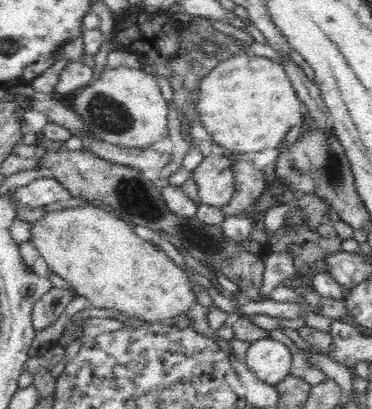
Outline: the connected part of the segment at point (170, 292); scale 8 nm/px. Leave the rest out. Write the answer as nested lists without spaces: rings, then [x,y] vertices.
[[[95,203],[83,207],[71,207],[62,211],[49,211],[31,227],[31,243],[37,248],[49,270],[70,282],[73,291],[88,300],[88,305],[98,308],[113,308],[127,317],[136,317],[141,322],[170,323],[180,313],[194,321],[191,326],[200,334],[211,334],[206,320],[208,309],[197,303],[193,284],[183,269],[178,267],[160,247],[151,241],[139,238],[125,219],[114,217],[108,208]]]

